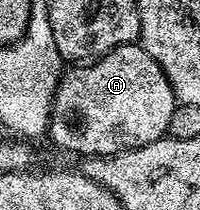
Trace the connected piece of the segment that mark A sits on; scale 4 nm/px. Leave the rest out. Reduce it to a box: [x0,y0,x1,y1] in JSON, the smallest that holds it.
[48,44,175,158]

